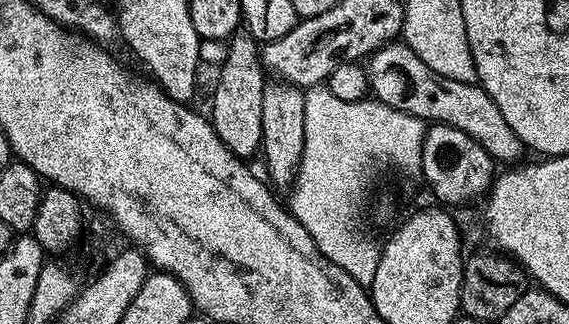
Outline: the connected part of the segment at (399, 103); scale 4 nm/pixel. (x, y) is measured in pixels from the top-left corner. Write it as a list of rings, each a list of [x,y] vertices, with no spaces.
[[[401,41],[385,43],[368,59],[368,87],[373,98],[384,105],[392,105],[392,109],[400,109],[404,113],[412,113],[412,117],[420,117],[427,124],[443,123],[452,125],[452,129],[460,129],[468,133],[499,164],[514,165],[524,154],[520,137],[512,133],[512,125],[504,121],[504,113],[496,109],[496,101],[488,97],[488,93],[478,83],[452,81],[452,77],[440,77],[433,69],[428,69],[416,53]]]

